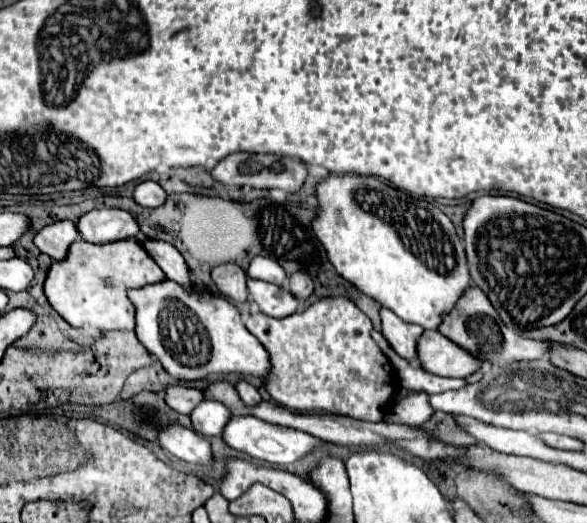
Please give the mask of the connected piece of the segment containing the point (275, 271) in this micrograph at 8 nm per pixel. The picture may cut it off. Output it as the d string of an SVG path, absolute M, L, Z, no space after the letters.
M256 256L250 262L248 268L248 276L256 278L256 280L264 280L264 282L272 282L272 284L284 284L286 282L286 272L284 268L280 268L280 264L272 258L264 258L264 256Z

